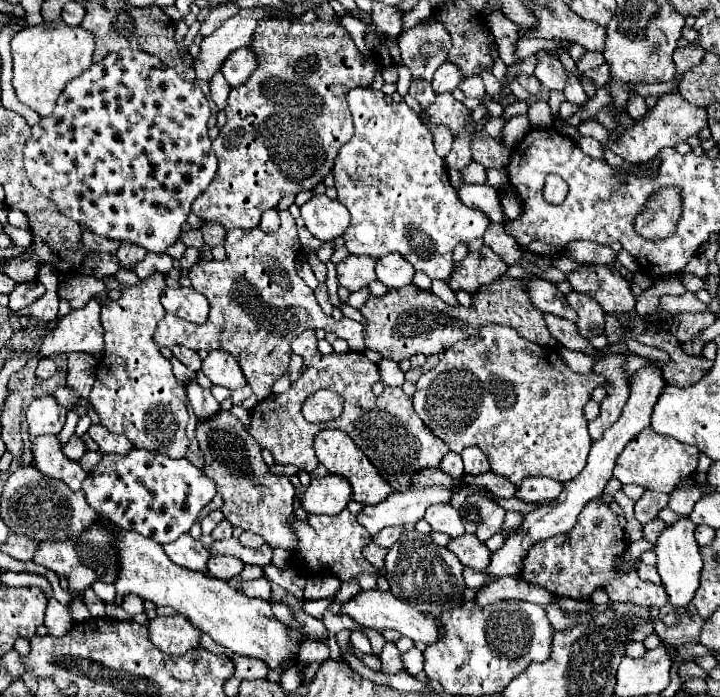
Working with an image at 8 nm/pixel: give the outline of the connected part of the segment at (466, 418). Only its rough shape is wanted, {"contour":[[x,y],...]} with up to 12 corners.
{"contour":[[487,323],[417,381],[491,473],[569,481],[603,375]]}

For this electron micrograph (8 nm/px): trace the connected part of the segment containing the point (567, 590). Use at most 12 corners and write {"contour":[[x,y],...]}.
{"contour":[[597,497],[573,531],[529,549],[521,579],[579,601],[663,607],[665,589],[625,573],[629,541]]}

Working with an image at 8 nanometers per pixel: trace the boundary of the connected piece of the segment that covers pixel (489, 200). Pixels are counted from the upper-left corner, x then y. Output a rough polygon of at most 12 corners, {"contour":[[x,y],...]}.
{"contour":[[489,185],[457,187],[463,205],[483,211],[495,223],[503,219],[497,189]]}

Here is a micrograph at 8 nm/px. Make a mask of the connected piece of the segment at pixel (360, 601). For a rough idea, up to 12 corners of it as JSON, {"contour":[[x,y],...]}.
{"contour":[[359,591],[341,615],[359,627],[435,643],[433,613],[393,597],[391,591]]}

